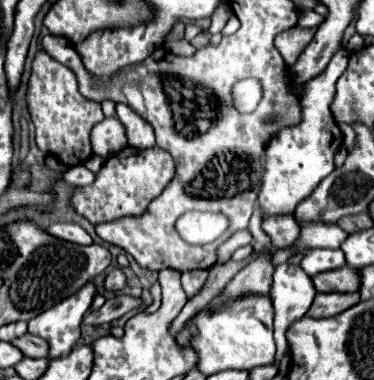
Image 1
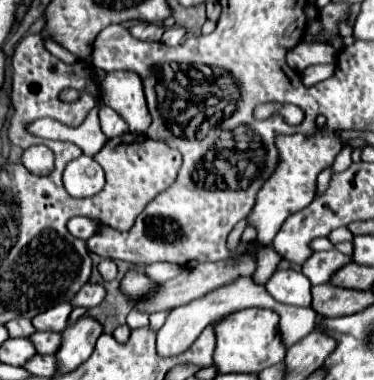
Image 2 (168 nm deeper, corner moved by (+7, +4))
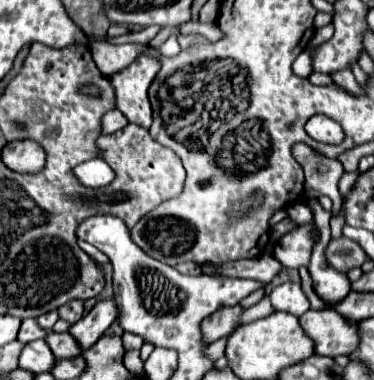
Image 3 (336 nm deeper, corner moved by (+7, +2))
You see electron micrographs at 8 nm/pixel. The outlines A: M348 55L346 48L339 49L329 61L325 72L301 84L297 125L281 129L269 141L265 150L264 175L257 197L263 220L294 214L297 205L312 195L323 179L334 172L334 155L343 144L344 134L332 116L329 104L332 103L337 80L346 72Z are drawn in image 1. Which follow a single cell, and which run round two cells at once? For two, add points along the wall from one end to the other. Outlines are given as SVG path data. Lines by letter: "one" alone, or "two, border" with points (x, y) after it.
A: one

